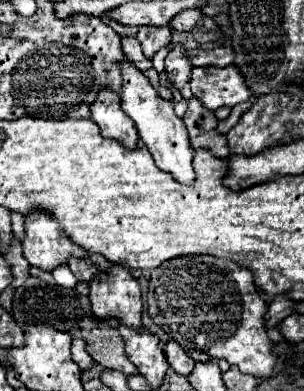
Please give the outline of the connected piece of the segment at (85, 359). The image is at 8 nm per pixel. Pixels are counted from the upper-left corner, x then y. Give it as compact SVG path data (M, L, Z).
M74 340L74 344L72 344L72 358L80 366L82 372L86 372L86 370L90 370L94 366L92 356L84 350L84 340L82 342L80 340Z

